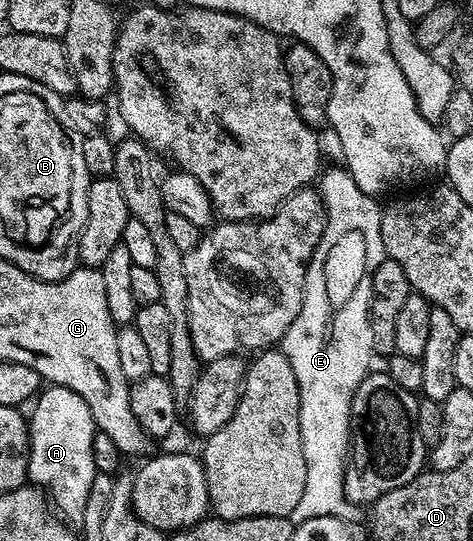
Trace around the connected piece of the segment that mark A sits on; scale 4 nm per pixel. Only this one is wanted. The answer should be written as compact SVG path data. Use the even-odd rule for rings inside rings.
M55 385L45 386L39 392L34 413L28 419L28 479L46 492L47 498L54 504L55 510L72 525L83 524L86 497L90 497L90 485L98 474L92 452L92 442L96 432L94 417L86 405L86 401L82 401L82 397L78 397L78 393Z

